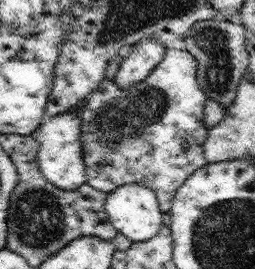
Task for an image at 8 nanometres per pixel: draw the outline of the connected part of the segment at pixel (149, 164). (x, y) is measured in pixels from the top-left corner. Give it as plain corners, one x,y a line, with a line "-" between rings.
168,49
163,60
140,84
119,87
114,80
106,77
99,83
79,113
88,185
104,193
131,183
147,187
155,193
162,213
168,213
183,183
197,169
208,164
203,152
203,143
209,134
204,123
208,97
199,86
196,73
197,58
191,52

